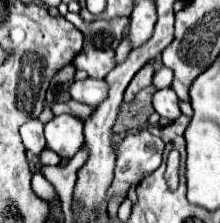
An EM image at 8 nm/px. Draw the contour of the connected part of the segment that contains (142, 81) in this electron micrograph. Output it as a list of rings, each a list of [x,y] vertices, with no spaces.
[[[150,64],[144,66],[144,68],[132,78],[132,82],[128,84],[128,88],[126,88],[126,92],[124,92],[124,102],[132,102],[134,96],[136,96],[142,88],[150,86],[150,84],[152,84],[152,76],[154,76],[154,68],[152,68]]]

